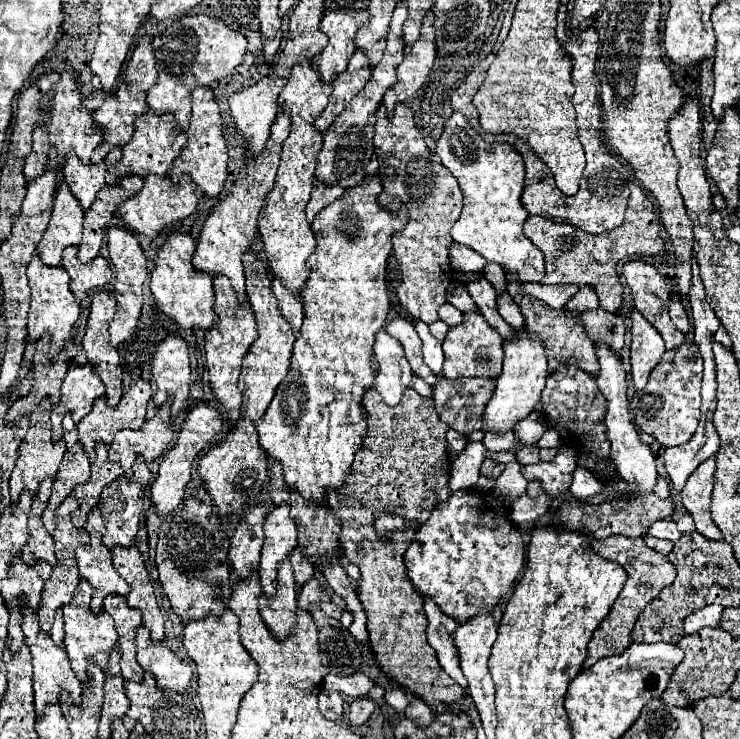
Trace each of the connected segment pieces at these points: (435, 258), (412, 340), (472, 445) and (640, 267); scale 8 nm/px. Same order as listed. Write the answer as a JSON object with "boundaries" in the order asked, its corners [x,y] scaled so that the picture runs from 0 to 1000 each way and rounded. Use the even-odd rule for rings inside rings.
{"boundaries":[[[[541,139],[532,147],[530,161],[524,161],[519,142],[514,142],[508,158],[505,199],[514,212],[511,231],[519,248],[511,275],[524,286],[549,280],[554,291],[551,304],[541,315],[530,318],[530,340],[522,356],[522,383],[541,383],[543,376],[538,391],[543,418],[557,432],[586,437],[592,434],[592,415],[603,407],[603,388],[616,375],[616,367],[608,359],[605,332],[611,326],[608,310],[624,286],[624,258],[608,231],[584,212],[559,166],[559,153],[549,139]]],[[[532,429],[519,445],[543,464],[543,470],[549,475],[549,486],[554,488],[554,497],[557,497],[559,507],[573,513],[578,521],[589,521],[592,510],[570,488],[570,464],[568,464],[568,456],[559,448],[557,434],[551,434],[546,429]]],[[[632,597],[619,613],[608,637],[608,662],[622,664],[641,659],[646,654],[649,629],[657,621],[657,605],[651,597]]],[[[849,353],[841,364],[846,383],[854,394],[859,418],[876,432],[881,442],[895,453],[900,472],[914,472],[924,464],[924,451],[911,442],[903,429],[903,380],[886,367],[886,361],[870,353]]]]}

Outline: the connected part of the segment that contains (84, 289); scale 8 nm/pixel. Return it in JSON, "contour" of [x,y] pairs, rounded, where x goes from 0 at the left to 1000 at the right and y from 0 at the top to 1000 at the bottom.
{"contour":[[[92,334],[84,342],[84,359],[95,369],[95,394],[97,396],[119,396],[124,391],[143,388],[151,378],[146,353],[138,345],[132,345],[122,356],[108,356],[103,342],[105,342],[105,334]]]}

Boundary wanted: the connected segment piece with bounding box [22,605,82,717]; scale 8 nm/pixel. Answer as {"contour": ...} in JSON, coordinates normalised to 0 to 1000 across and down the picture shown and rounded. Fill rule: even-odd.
{"contour":[[[30,821],[32,835],[30,835],[30,851],[35,859],[35,873],[41,876],[43,884],[43,900],[46,900],[46,951],[49,951],[49,968],[54,970],[62,951],[78,951],[81,943],[81,932],[89,932],[95,938],[95,943],[100,946],[100,951],[108,951],[111,946],[111,924],[105,924],[105,916],[100,913],[100,908],[95,908],[95,894],[89,892],[89,878],[76,873],[70,867],[68,859],[57,859],[57,851],[51,846],[49,829],[41,821]]]}

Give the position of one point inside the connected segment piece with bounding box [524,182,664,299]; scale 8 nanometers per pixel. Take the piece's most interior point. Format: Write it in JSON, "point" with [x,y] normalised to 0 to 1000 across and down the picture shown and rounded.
{"point":[772,346]}

